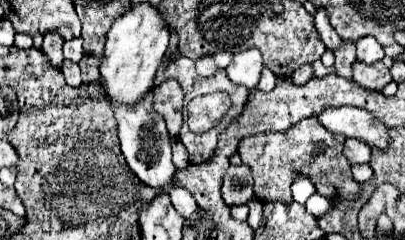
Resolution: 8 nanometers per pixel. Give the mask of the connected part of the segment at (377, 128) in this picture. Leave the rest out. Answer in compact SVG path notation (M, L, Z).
M326 107L316 117L330 133L342 133L344 137L358 139L378 149L388 147L388 127L368 111L358 107Z

